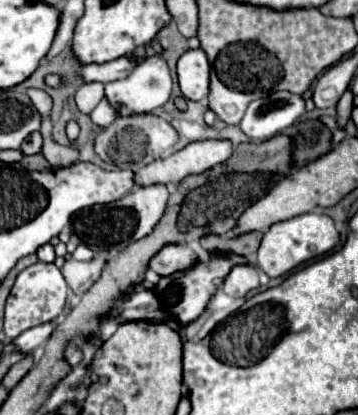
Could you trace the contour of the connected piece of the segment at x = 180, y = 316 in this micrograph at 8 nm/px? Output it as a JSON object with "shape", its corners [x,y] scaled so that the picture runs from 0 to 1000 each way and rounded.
{"shape":[[[598,607],[587,612],[575,627],[553,622],[547,636],[525,651],[503,651],[503,655],[486,655],[475,665],[447,665],[447,675],[436,680],[430,689],[430,704],[447,723],[453,747],[464,747],[475,757],[475,766],[497,781],[497,786],[525,786],[531,776],[542,776],[581,737],[587,718],[603,708],[609,689],[598,684],[598,675],[620,675],[642,660],[648,641],[665,641],[665,636],[687,636],[693,627],[682,617],[665,617],[665,612],[620,612],[620,607]]]}

